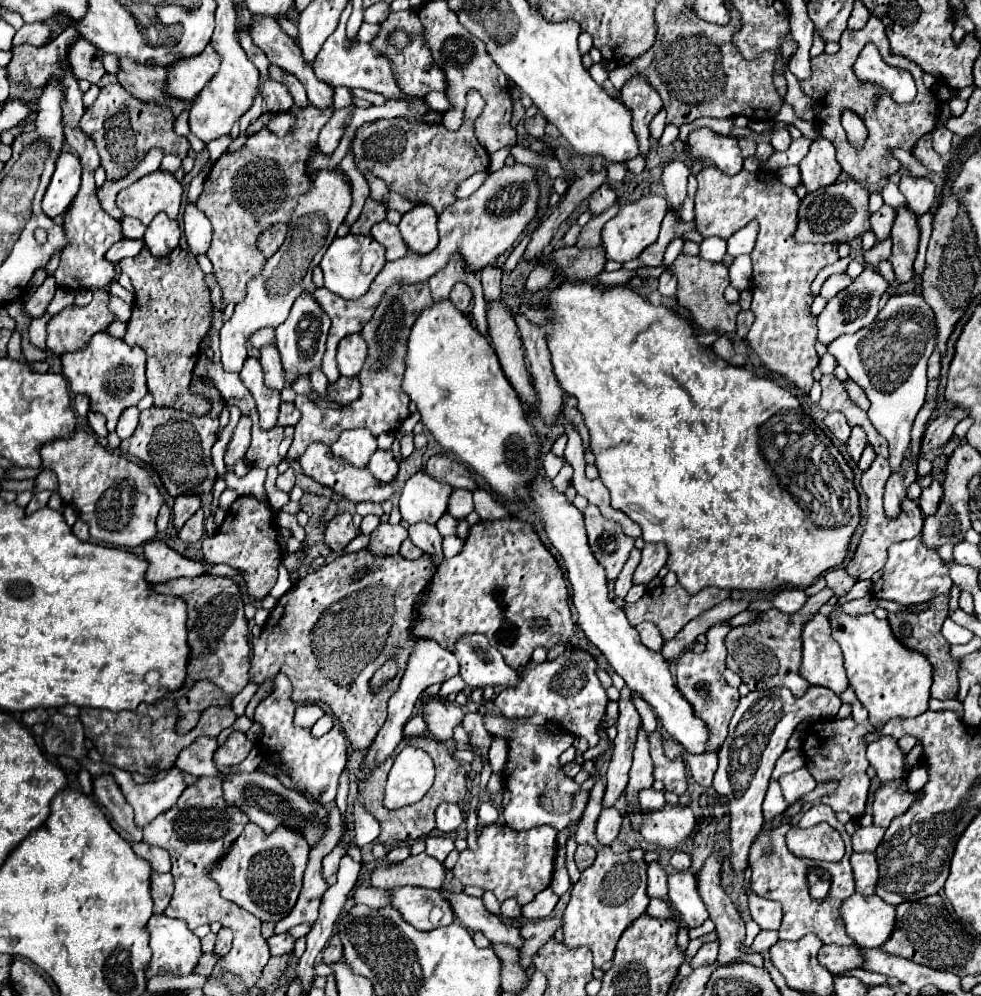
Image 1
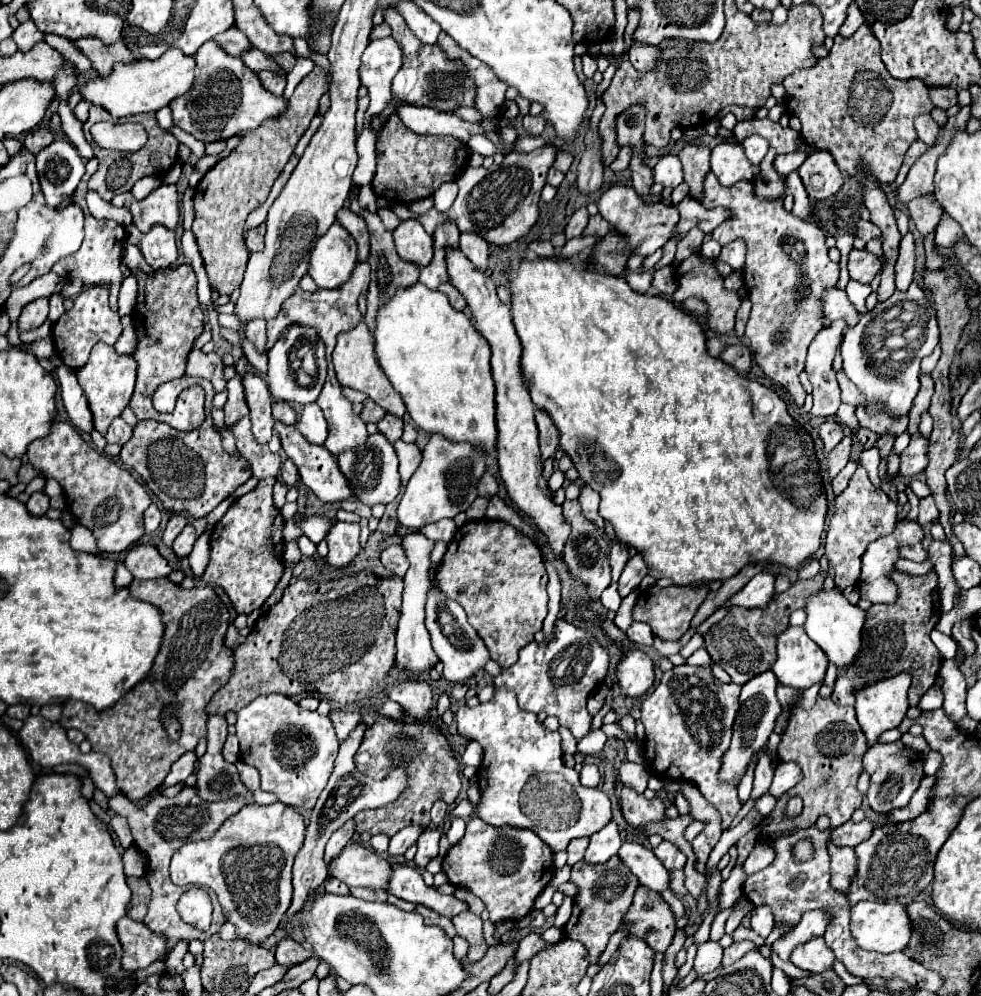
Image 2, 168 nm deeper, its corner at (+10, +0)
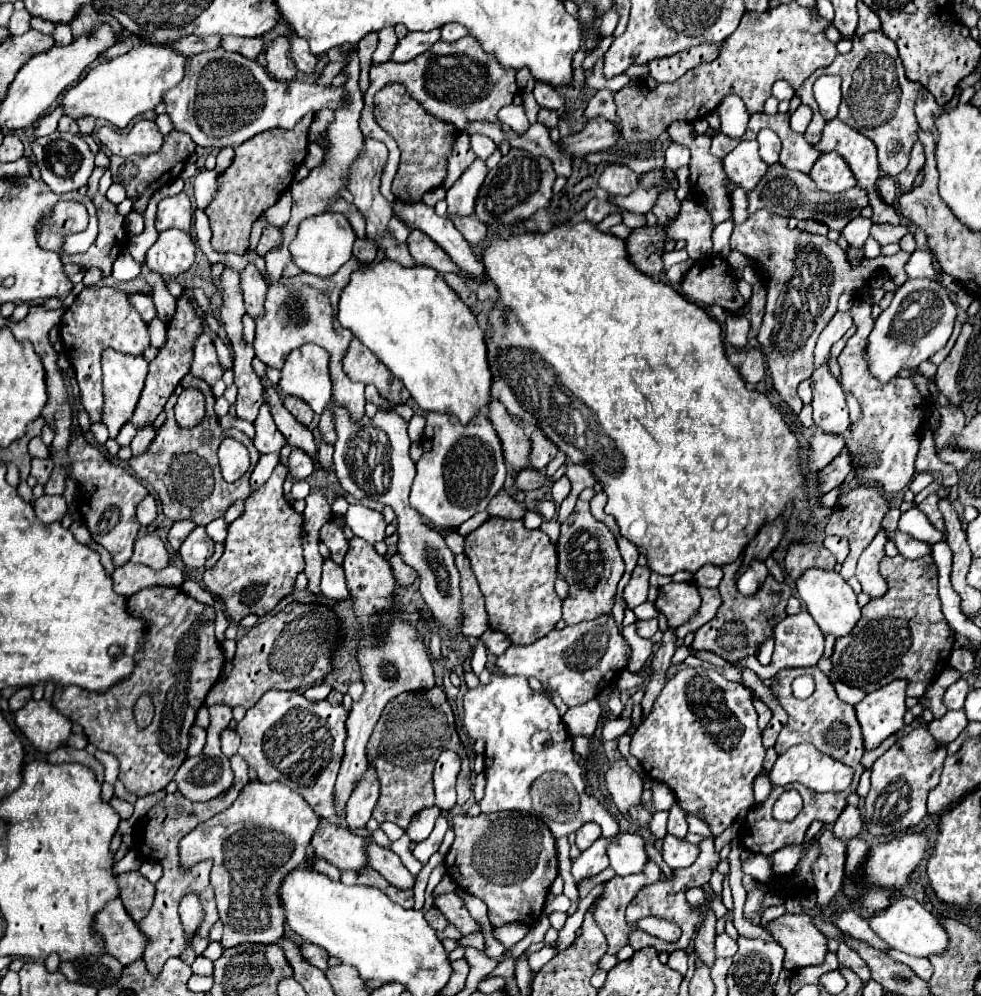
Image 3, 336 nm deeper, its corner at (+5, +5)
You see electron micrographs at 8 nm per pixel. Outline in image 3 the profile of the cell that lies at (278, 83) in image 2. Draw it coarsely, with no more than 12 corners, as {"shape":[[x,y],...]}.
{"shape":[[287,38],[269,42],[267,72],[283,82],[295,78]]}

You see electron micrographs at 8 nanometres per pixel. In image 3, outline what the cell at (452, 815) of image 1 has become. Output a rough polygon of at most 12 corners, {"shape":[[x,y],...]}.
{"shape":[[445,750],[435,764],[435,806],[455,806],[459,756]]}

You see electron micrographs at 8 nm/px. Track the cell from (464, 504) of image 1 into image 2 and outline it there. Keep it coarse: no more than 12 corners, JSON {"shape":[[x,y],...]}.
{"shape":[[480,497],[466,511],[470,521],[486,517],[488,499]]}

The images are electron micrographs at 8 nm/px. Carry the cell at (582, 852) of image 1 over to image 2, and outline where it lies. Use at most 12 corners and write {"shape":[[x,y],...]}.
{"shape":[[578,837],[568,845],[568,863],[582,861],[588,837]]}

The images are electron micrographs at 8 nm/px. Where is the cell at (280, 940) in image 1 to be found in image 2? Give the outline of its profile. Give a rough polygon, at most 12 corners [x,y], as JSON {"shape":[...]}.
{"shape":[[290,937],[278,943],[274,955],[288,969],[314,957]]}

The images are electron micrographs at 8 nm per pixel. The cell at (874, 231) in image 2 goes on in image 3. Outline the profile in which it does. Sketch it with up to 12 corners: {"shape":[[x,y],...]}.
{"shape":[[873,224],[871,236],[881,244],[899,242],[905,226]]}

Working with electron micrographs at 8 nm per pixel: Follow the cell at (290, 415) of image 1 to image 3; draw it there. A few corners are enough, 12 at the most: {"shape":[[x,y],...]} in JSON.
{"shape":[[283,396],[285,406],[301,424],[311,424],[313,410],[295,396]]}

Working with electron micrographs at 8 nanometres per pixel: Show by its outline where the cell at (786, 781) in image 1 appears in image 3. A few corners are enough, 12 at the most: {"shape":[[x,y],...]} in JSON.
{"shape":[[811,744],[789,748],[769,772],[773,786],[815,792],[851,786],[853,768]]}

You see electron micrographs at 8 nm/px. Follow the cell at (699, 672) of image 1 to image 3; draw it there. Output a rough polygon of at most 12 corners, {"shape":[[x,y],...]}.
{"shape":[[681,668],[631,754],[719,836],[755,804],[751,690]]}

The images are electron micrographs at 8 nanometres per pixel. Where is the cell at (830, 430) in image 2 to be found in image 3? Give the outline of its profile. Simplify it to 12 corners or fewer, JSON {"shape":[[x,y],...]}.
{"shape":[[817,434],[809,468],[825,468],[845,446],[839,434]]}

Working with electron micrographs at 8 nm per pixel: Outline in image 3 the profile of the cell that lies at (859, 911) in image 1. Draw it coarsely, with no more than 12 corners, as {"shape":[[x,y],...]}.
{"shape":[[915,898],[869,918],[871,930],[909,956],[941,954],[947,934]]}

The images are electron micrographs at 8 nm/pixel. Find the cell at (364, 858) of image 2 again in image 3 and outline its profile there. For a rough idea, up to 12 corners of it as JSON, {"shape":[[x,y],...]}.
{"shape":[[321,824],[311,840],[341,872],[369,868],[367,836]]}

